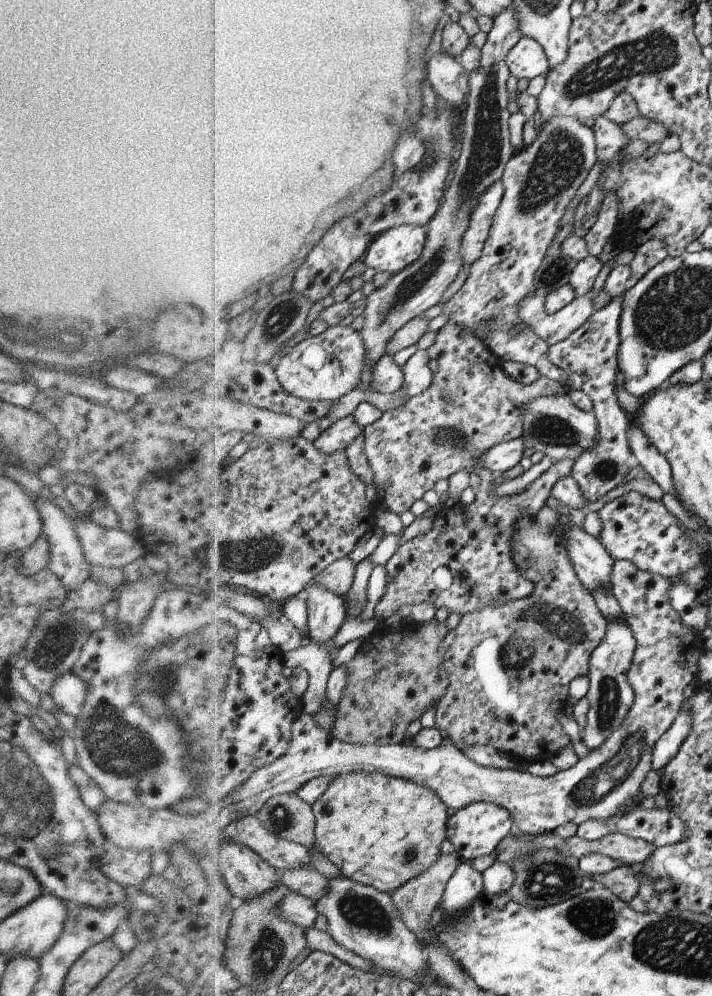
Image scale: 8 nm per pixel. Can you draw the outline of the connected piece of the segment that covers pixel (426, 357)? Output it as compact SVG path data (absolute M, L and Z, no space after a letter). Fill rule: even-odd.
M420 350L403 368L405 371L405 386L410 398L427 392L434 382L434 372L430 368L430 360L435 355L429 350Z

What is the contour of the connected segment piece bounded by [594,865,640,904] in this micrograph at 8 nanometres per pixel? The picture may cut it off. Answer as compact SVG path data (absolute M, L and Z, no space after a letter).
M620 865L611 872L595 876L598 885L608 888L617 898L630 903L639 894L639 874L630 866Z

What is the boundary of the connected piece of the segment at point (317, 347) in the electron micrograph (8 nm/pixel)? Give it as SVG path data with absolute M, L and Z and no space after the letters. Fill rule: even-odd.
M337 325L313 338L299 338L289 346L277 376L283 389L306 401L336 402L348 392L359 389L367 362L367 347L361 332L353 326Z

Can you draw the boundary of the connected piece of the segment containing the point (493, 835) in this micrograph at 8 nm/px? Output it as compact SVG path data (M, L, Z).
M479 801L454 812L449 821L449 840L456 846L461 862L492 854L502 840L515 831L511 812L496 803Z

